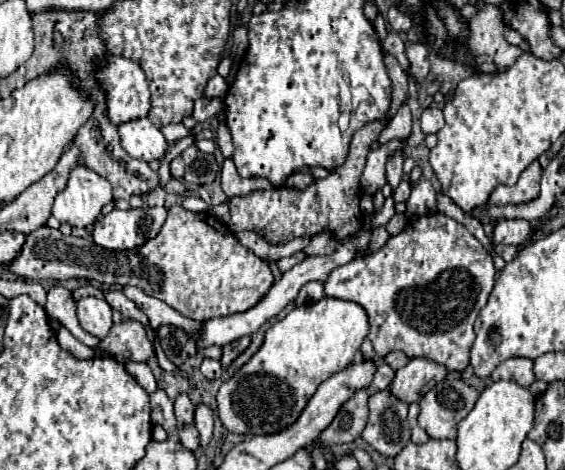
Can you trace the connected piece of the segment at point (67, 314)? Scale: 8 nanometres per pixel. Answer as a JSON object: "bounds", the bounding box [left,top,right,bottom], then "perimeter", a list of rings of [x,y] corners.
{"bounds":[45,285,99,347],"perimeter":[[[55,285],[47,291],[47,301],[45,301],[45,311],[49,315],[49,319],[59,321],[63,327],[67,327],[71,331],[71,335],[75,339],[79,339],[81,343],[89,345],[89,347],[97,347],[99,339],[91,337],[87,331],[81,329],[79,321],[77,321],[77,301],[73,297],[73,291]]]}

